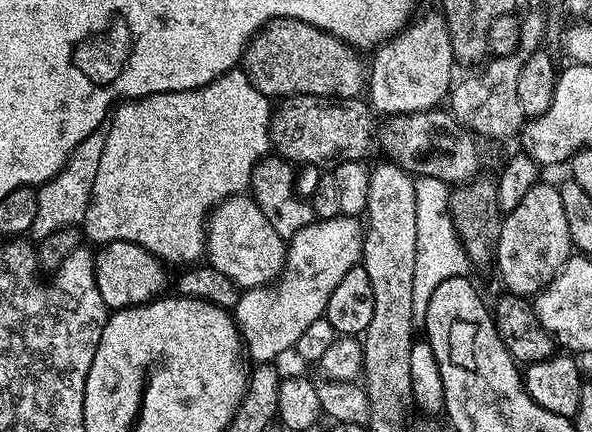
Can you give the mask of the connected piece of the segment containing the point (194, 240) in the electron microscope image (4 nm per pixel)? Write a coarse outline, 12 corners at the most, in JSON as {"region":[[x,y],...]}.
{"region":[[239,67],[111,113],[83,235],[168,266],[269,155]]}

